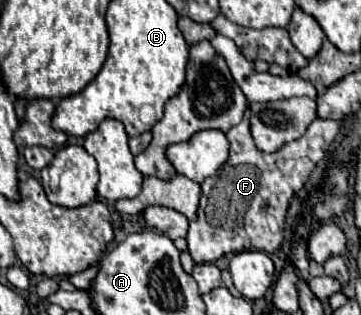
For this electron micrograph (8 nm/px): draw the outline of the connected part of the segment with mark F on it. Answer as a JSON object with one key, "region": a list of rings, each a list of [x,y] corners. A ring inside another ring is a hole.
{"region":[[[246,112],[244,120],[226,132],[226,138],[230,140],[230,158],[214,176],[202,182],[198,220],[190,222],[186,236],[188,252],[194,262],[214,262],[224,254],[250,248],[274,252],[282,244],[284,216],[294,192],[304,186],[342,126],[344,120],[316,118],[302,138],[284,144],[276,154],[266,154],[256,150],[252,142]]]}

